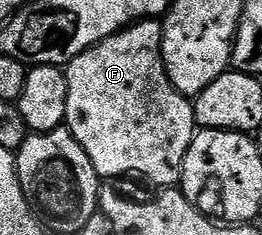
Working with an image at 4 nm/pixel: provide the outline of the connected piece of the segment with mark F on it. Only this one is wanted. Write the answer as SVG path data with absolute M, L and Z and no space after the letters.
M158 18L145 19L141 23L135 23L131 27L125 27L113 37L93 45L85 53L81 53L65 68L67 77L67 118L65 125L73 133L73 137L85 149L89 161L93 161L93 169L99 176L107 181L115 181L118 175L144 175L151 183L156 183L159 189L171 189L183 178L183 162L185 153L189 153L189 145L193 141L197 124L195 122L195 105L188 96L182 95L169 81L169 73L163 64L163 24Z

